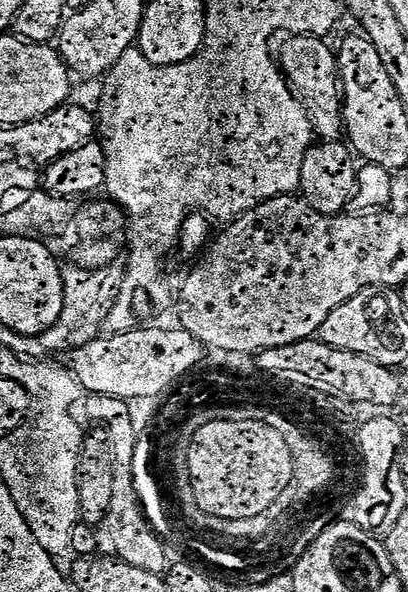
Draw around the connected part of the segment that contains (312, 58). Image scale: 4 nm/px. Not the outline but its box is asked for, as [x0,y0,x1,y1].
[277,35,344,139]

